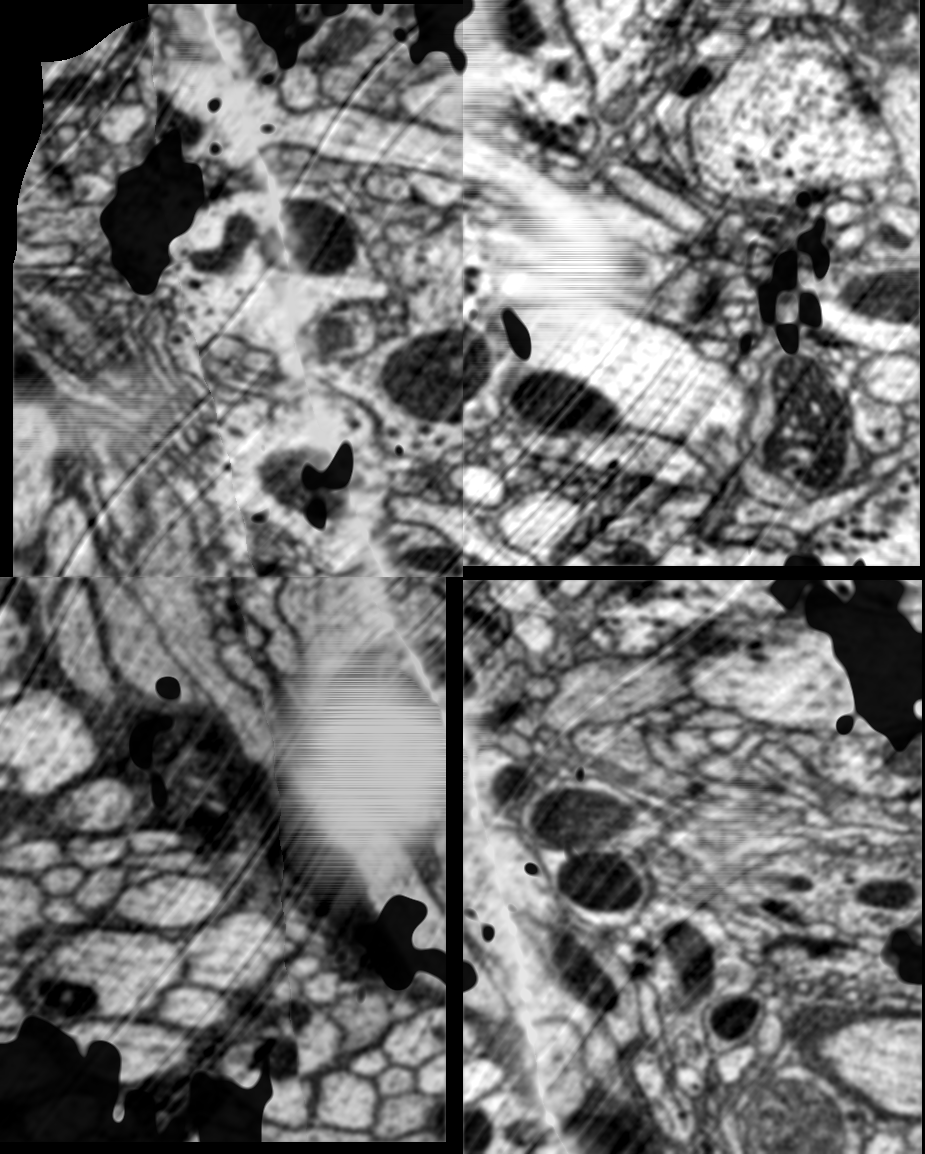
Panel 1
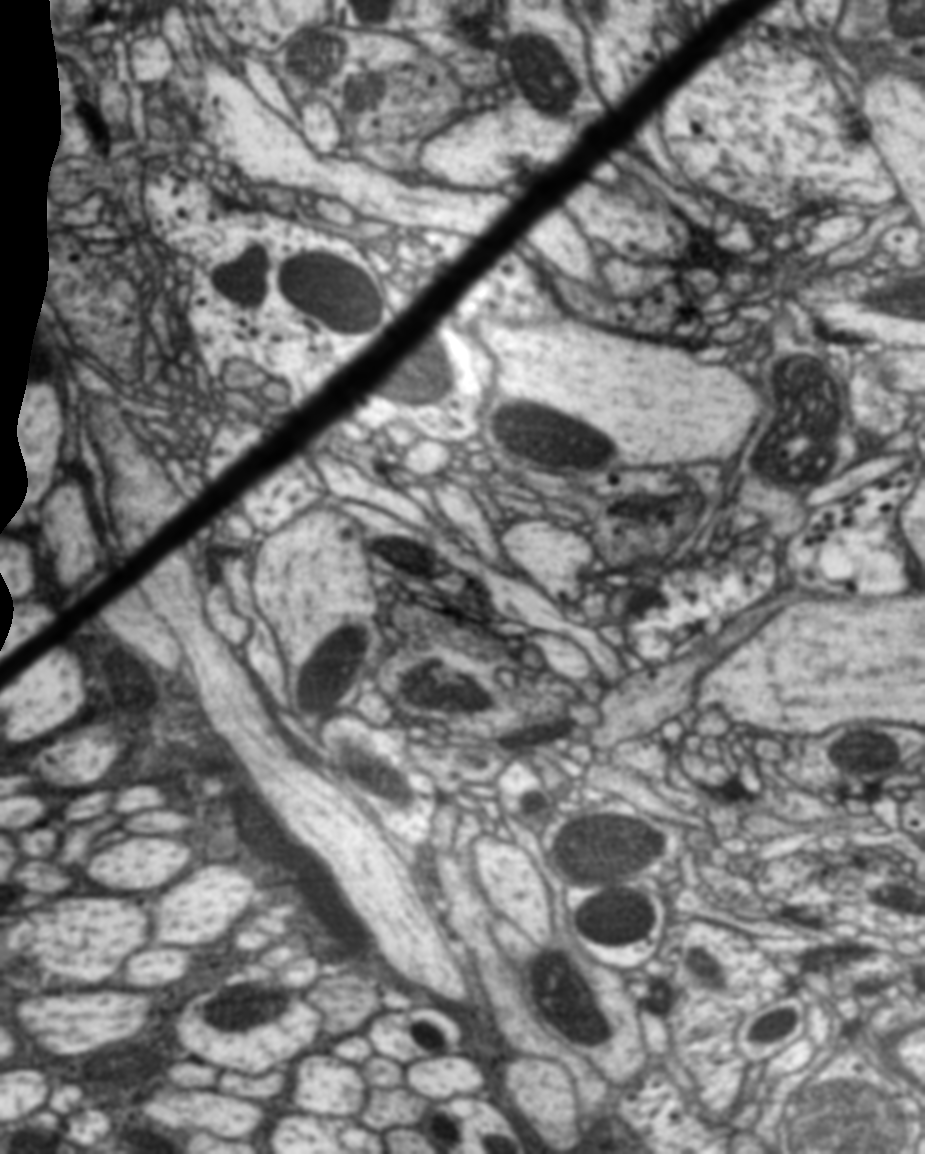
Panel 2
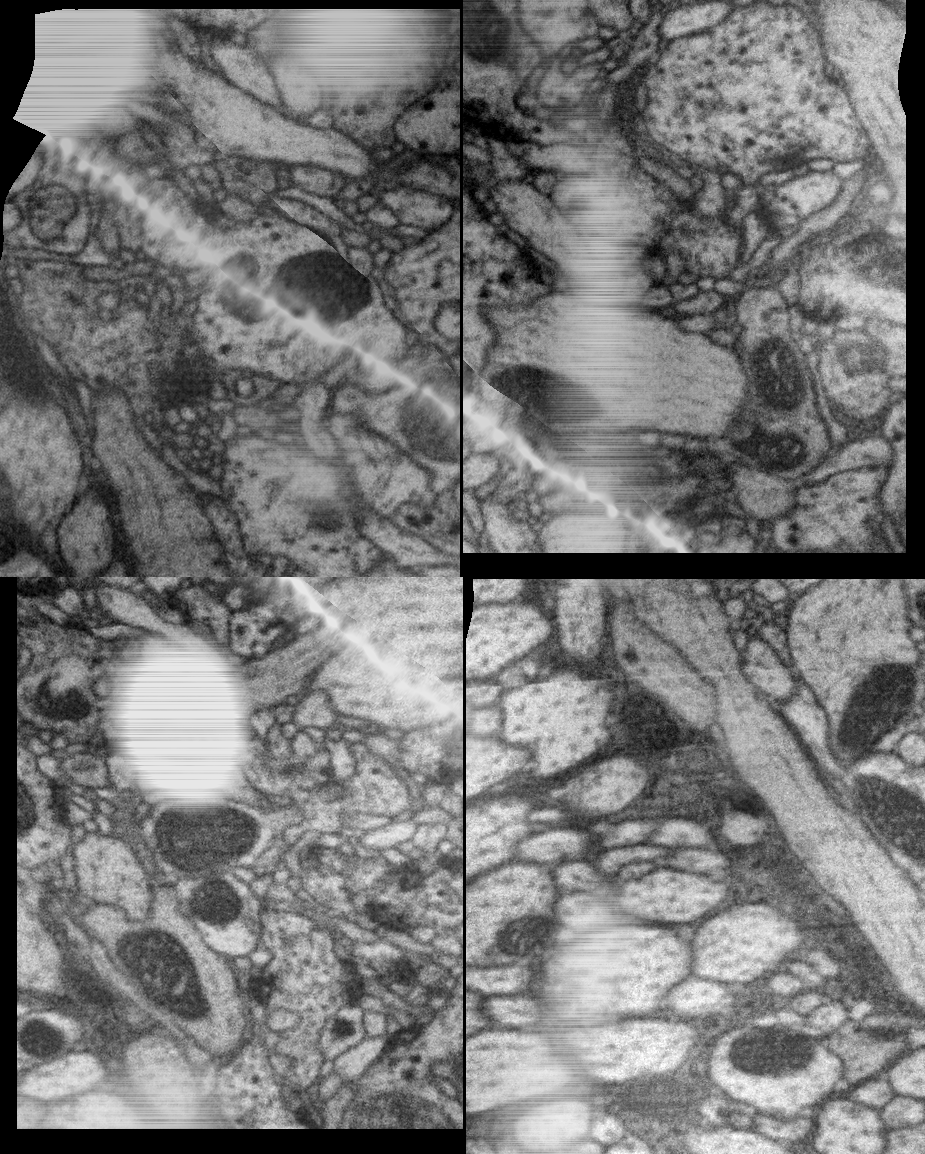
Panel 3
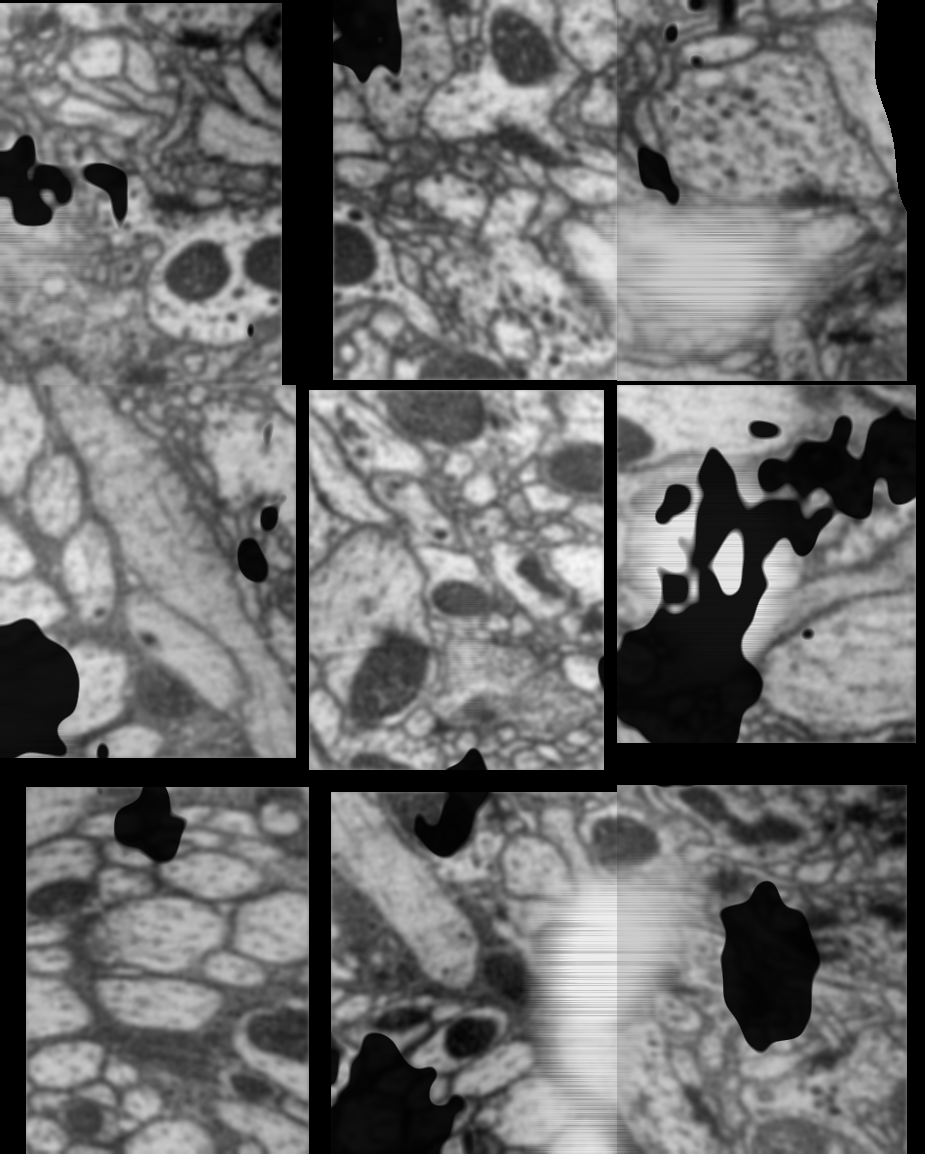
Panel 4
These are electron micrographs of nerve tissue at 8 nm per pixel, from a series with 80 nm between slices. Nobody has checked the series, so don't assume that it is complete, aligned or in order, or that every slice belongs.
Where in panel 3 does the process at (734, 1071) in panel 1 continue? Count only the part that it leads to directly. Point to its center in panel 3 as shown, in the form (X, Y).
(352, 1064)

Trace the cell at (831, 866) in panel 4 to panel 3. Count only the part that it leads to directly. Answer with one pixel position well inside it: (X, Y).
(387, 837)

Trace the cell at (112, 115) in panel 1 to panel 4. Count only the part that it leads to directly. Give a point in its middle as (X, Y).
(97, 57)

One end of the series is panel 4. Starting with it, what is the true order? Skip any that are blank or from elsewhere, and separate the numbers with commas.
4, 3, 2, 1

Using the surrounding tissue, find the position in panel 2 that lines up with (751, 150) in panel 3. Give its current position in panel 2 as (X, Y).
(776, 188)

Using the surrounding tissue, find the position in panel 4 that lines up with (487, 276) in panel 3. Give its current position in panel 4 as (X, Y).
(558, 327)

